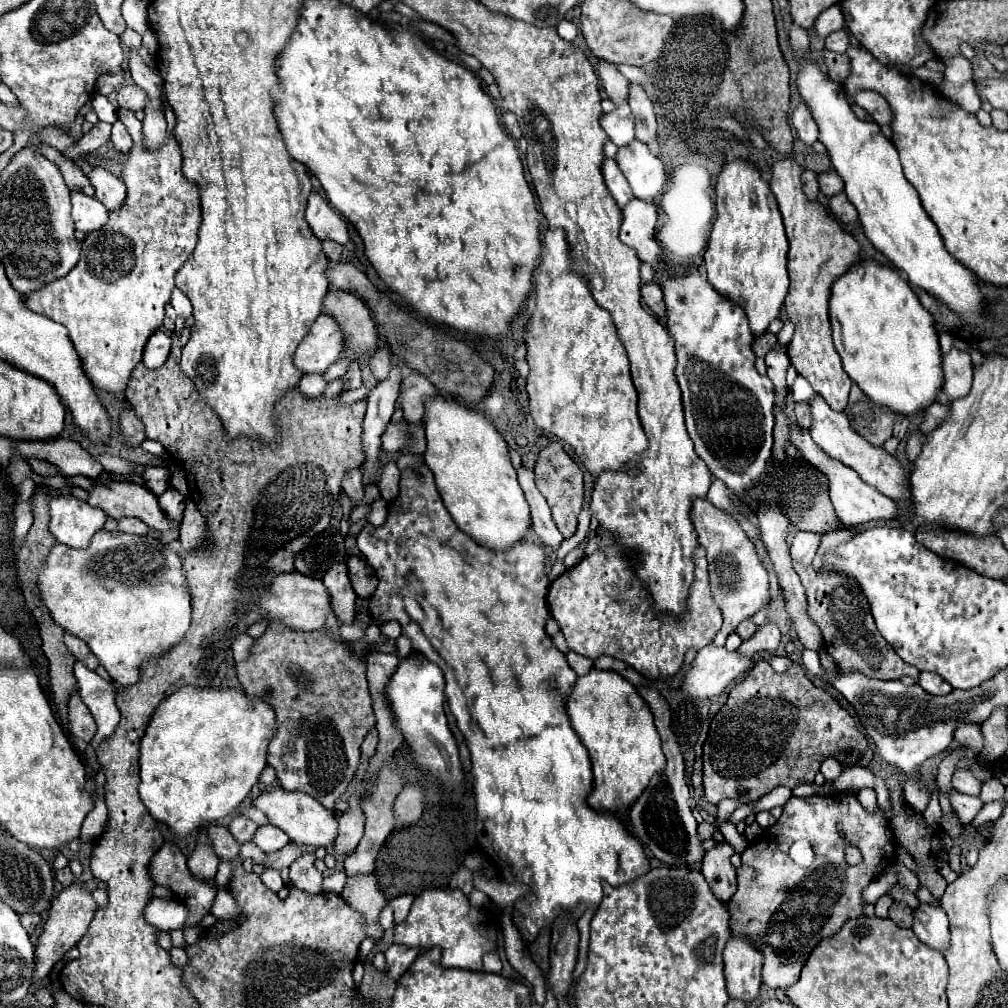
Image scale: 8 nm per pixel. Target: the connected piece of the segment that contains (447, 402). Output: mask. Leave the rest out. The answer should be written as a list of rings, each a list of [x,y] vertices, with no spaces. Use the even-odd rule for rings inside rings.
[[[436,395],[436,399],[428,399],[428,403],[424,405],[426,405],[424,429],[426,429],[426,441],[428,441],[424,461],[434,473],[442,501],[448,513],[452,515],[452,519],[456,521],[456,525],[464,533],[474,537],[478,543],[490,549],[506,549],[514,545],[516,541],[526,539],[530,529],[528,503],[518,485],[516,469],[512,467],[512,461],[508,455],[508,443],[496,431],[490,417],[468,407],[466,403],[460,403],[458,399],[446,399],[442,395]]]

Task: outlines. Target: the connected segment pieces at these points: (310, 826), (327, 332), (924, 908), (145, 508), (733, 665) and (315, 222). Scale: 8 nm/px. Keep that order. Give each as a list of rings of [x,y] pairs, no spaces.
[[[272,789],[262,793],[256,799],[256,807],[260,811],[266,813],[268,821],[276,827],[280,827],[292,843],[300,843],[300,845],[314,845],[314,847],[326,847],[330,843],[334,843],[336,835],[338,835],[338,819],[336,815],[326,809],[322,803],[318,803],[314,797],[300,793],[300,791],[284,791],[284,789]]]
[[[322,313],[300,341],[294,353],[294,365],[302,373],[324,373],[334,361],[338,361],[342,349],[344,335],[338,323]]]
[[[922,903],[922,905],[916,909],[912,931],[916,933],[916,937],[918,937],[924,945],[928,945],[928,947],[932,947],[932,949],[936,949],[936,951],[940,951],[940,953],[944,953],[944,951],[948,949],[948,943],[950,943],[948,917],[946,917],[946,913],[942,911],[940,905],[934,907],[934,905]]]
[[[92,481],[94,489],[90,491],[88,503],[102,509],[108,517],[112,519],[122,519],[122,517],[136,517],[142,519],[148,527],[156,531],[168,531],[170,521],[160,511],[158,497],[152,495],[142,485],[130,483],[130,481]]]
[[[706,645],[696,653],[696,659],[692,661],[684,681],[682,681],[682,691],[690,697],[714,697],[720,695],[734,679],[738,679],[740,675],[744,675],[754,663],[742,655],[738,655],[738,651],[728,651],[726,647],[714,647],[714,645]]]
[[[312,193],[308,197],[306,221],[318,239],[330,239],[340,245],[346,245],[350,239],[346,221],[318,193]]]

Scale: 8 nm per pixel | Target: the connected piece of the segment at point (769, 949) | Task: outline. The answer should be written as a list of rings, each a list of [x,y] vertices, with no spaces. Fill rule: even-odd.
[[[832,793],[828,797],[790,797],[782,817],[746,847],[742,853],[742,865],[738,871],[738,889],[728,901],[730,929],[738,937],[750,939],[750,943],[764,955],[762,979],[772,989],[786,989],[800,979],[800,971],[814,951],[814,947],[824,939],[840,931],[842,923],[848,919],[862,917],[862,907],[866,905],[862,889],[876,879],[876,875],[894,861],[896,845],[888,819],[878,813],[868,813],[854,795]],[[856,845],[864,859],[860,865],[850,867],[844,859],[844,847]]]

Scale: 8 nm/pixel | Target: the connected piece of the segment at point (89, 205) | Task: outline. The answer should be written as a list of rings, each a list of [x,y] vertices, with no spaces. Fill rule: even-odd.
[[[72,191],[72,219],[78,231],[92,233],[108,223],[108,209],[96,197]]]

